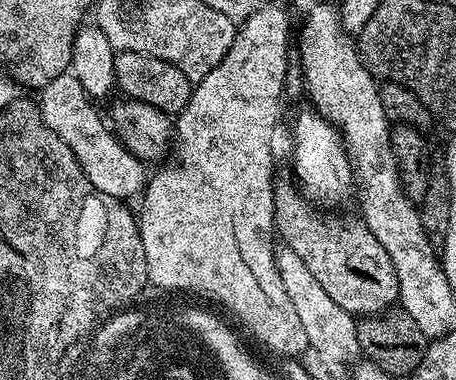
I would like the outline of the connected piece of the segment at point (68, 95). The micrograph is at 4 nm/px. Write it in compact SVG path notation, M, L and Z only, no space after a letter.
M68 73L49 81L49 85L38 92L37 102L45 125L49 125L49 129L53 129L53 133L57 133L57 137L61 137L69 149L73 149L73 155L77 157L85 177L89 177L98 191L124 201L131 201L134 195L136 198L142 192L149 178L148 168L143 160L120 143L118 134L108 126L105 119L103 124L103 119L95 108L98 106L85 93L75 74Z

